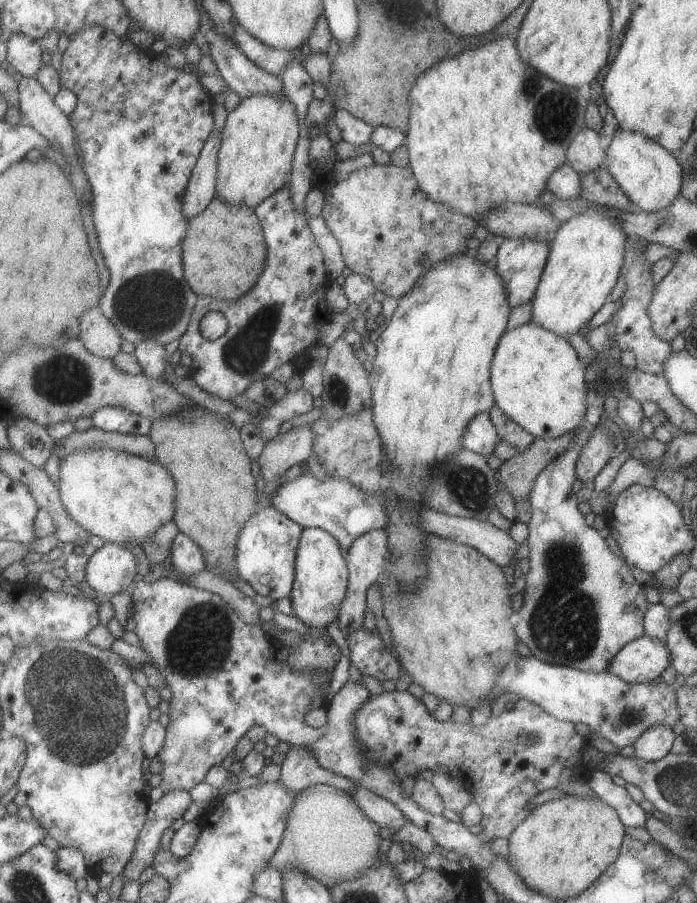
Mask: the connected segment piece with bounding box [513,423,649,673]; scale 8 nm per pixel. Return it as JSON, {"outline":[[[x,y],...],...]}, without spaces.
{"outline":[[[581,424],[575,429],[571,444],[565,452],[554,458],[535,478],[529,494],[531,517],[528,526],[529,572],[525,574],[522,606],[514,616],[515,634],[525,644],[531,655],[545,664],[568,666],[583,672],[607,671],[611,658],[628,642],[643,636],[643,616],[649,604],[645,601],[643,589],[631,575],[630,566],[623,558],[616,556],[605,543],[604,537],[585,524],[577,509],[575,495],[571,492],[575,482],[575,463],[579,450],[589,440],[589,432],[595,426]]]}

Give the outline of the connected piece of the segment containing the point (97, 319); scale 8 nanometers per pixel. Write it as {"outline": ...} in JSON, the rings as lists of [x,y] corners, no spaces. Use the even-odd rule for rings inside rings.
{"outline":[[[98,306],[81,314],[79,328],[78,339],[87,352],[102,359],[112,359],[120,351],[121,335],[107,317],[101,314]]]}

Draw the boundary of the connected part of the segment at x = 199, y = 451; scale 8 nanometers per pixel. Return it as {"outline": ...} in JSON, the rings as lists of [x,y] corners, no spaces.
{"outline":[[[193,408],[193,420],[181,420],[181,416],[163,416],[150,421],[149,438],[153,443],[156,460],[167,468],[175,482],[175,502],[173,502],[173,522],[178,532],[189,536],[195,546],[203,553],[205,569],[225,580],[232,582],[239,578],[235,570],[235,542],[243,524],[255,514],[257,492],[255,482],[249,470],[250,459],[245,455],[239,439],[239,430],[232,423],[209,409]]]}

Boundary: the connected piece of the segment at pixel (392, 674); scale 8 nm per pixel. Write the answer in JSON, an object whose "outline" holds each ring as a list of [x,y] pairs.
{"outline":[[[362,625],[351,632],[345,642],[349,648],[347,665],[355,666],[363,676],[371,676],[379,683],[399,678],[401,666],[389,654],[376,630],[367,632]]]}

